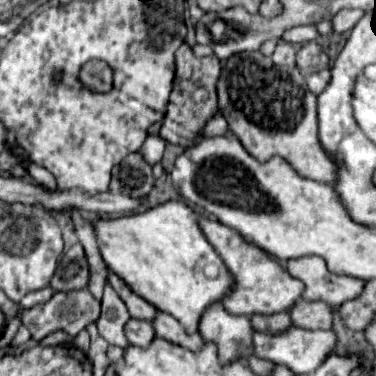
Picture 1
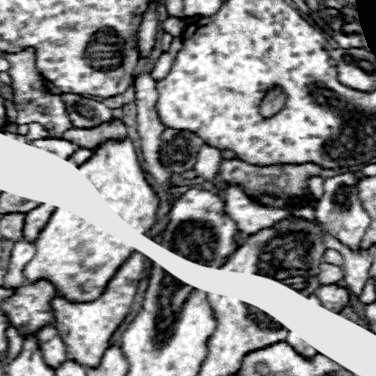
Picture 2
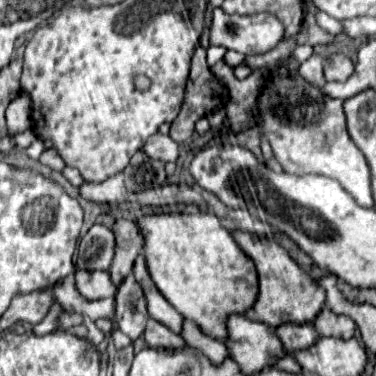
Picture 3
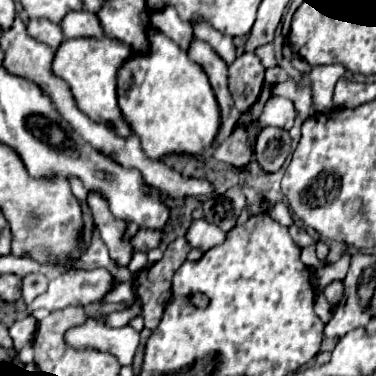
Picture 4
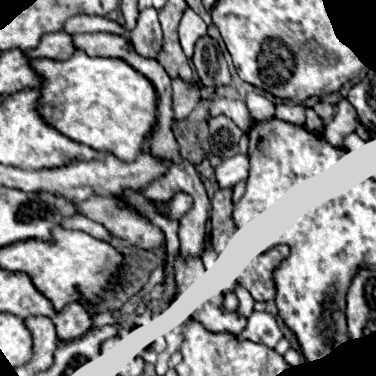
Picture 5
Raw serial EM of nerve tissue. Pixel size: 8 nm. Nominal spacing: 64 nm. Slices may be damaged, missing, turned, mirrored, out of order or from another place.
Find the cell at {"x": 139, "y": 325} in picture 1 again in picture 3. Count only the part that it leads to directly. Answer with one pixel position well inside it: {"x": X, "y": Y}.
{"x": 157, "y": 337}

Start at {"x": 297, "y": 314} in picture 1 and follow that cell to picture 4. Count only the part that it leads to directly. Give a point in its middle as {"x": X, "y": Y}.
{"x": 44, "y": 29}

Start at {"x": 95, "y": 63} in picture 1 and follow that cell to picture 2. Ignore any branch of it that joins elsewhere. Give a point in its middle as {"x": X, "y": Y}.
{"x": 271, "y": 105}

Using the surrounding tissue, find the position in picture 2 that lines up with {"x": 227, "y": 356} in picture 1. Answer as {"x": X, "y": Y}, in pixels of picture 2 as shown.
{"x": 12, "y": 302}

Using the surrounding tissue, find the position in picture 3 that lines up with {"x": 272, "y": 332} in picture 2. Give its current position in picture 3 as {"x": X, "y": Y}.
{"x": 330, "y": 111}

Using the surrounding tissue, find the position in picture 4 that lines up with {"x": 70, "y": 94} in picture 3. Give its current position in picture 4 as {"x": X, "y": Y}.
{"x": 280, "y": 302}

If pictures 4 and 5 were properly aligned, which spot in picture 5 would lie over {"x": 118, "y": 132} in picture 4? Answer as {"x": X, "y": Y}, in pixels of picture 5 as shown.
{"x": 97, "y": 162}

